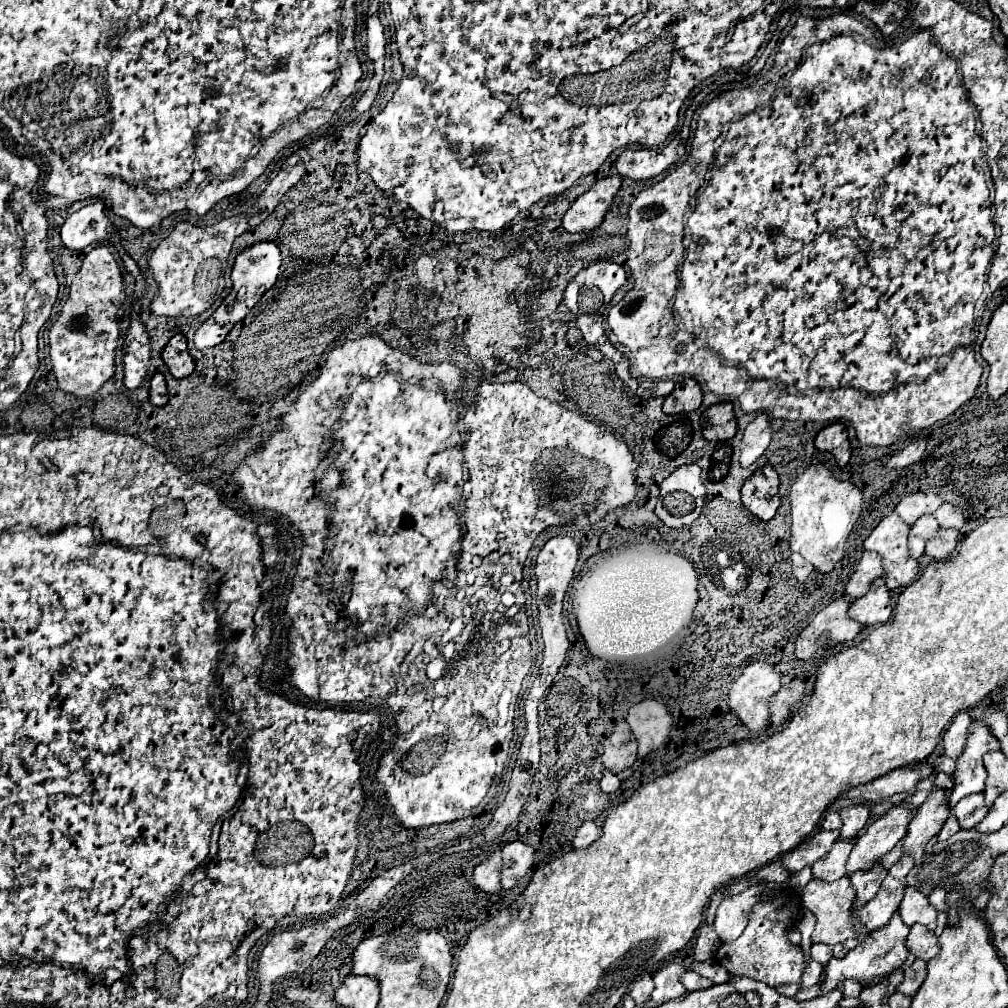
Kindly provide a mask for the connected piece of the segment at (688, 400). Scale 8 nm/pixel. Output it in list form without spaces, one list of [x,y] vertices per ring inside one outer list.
[[[696,379],[678,381],[674,391],[664,399],[664,413],[678,415],[696,411],[702,405],[702,389]]]

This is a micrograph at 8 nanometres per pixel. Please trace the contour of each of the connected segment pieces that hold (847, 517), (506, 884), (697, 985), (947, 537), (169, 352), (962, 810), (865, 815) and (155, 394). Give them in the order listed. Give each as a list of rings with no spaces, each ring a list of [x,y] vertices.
[[[820,463],[798,475],[790,489],[792,505],[792,551],[800,553],[818,571],[828,573],[844,557],[846,541],[862,511],[862,491],[850,481],[838,481]]]
[[[512,841],[502,849],[502,855],[504,855],[502,887],[504,889],[516,887],[518,881],[534,867],[534,853],[536,849],[522,841]]]
[[[686,971],[682,981],[684,981],[684,987],[688,991],[700,991],[700,989],[708,989],[708,987],[714,985],[712,979],[706,979],[706,977],[702,977],[702,975],[694,973],[694,971]]]
[[[942,529],[936,539],[928,541],[928,545],[926,545],[926,557],[936,559],[936,561],[944,561],[946,557],[950,557],[954,553],[956,545],[958,545],[958,531],[954,531],[954,529]]]
[[[174,335],[170,339],[170,343],[164,347],[164,353],[162,353],[162,359],[166,361],[170,373],[176,377],[176,379],[184,379],[188,377],[196,363],[194,359],[188,355],[188,345],[186,345],[186,337],[184,335]]]
[[[972,793],[960,799],[956,809],[952,809],[952,815],[960,823],[960,829],[976,827],[984,819],[986,813],[988,813],[988,807],[984,805],[984,793]]]
[[[860,805],[860,807],[848,807],[848,809],[840,809],[842,815],[842,829],[840,829],[840,839],[850,839],[856,837],[858,831],[868,823],[870,819],[870,811],[868,807]]]
[[[156,373],[152,377],[152,385],[150,385],[150,401],[154,405],[166,405],[168,403],[168,389],[166,389],[166,381],[162,373]]]

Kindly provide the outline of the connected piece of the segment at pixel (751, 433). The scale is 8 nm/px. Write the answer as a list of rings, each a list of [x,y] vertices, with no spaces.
[[[762,413],[746,427],[744,441],[742,441],[742,459],[740,459],[742,467],[750,467],[758,457],[762,457],[770,441],[772,441],[770,419],[766,413]]]

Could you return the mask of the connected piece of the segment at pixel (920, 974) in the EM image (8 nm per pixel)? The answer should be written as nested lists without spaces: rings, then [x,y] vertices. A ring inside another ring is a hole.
[[[916,959],[908,969],[904,969],[904,981],[898,987],[898,991],[904,995],[916,995],[924,979],[926,979],[926,961]]]

